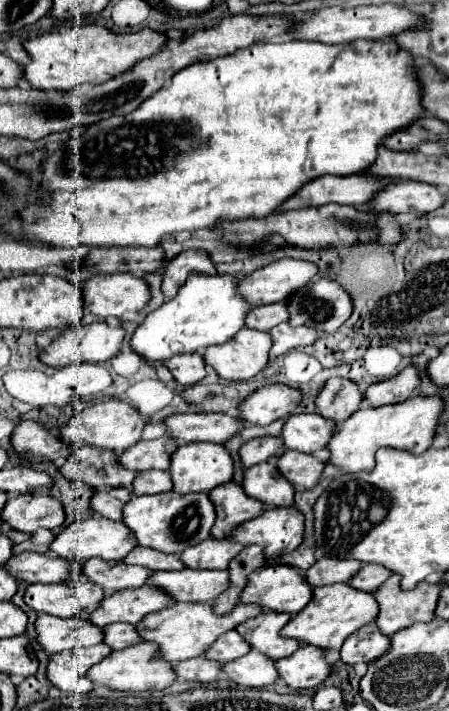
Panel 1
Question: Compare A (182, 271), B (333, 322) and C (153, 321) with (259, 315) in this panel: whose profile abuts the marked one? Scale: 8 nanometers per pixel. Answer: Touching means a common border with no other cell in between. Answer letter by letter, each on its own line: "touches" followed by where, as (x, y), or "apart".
A: apart
B: touches (287, 311)
C: touches (245, 317)

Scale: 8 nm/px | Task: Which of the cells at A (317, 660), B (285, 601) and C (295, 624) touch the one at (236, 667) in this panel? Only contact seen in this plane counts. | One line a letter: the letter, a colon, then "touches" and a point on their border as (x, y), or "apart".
A: touches (276, 668)
B: apart
C: apart

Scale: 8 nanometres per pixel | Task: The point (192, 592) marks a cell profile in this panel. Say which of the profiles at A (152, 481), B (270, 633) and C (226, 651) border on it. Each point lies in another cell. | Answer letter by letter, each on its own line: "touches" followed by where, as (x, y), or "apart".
A: apart
B: apart
C: apart

